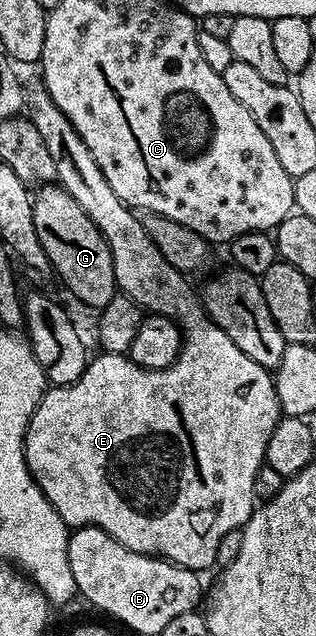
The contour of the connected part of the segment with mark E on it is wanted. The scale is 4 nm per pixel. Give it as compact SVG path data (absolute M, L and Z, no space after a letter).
M36 88L29 94L29 117L31 122L41 132L41 140L49 148L49 153L53 155L53 165L57 167L57 182L64 190L81 204L85 216L97 224L101 236L109 244L109 252L113 256L113 268L115 269L115 284L122 293L128 294L138 306L142 306L144 311L152 314L164 314L173 319L183 332L183 347L177 356L177 360L169 368L164 370L140 370L134 364L127 366L95 366L88 364L85 372L76 382L68 386L51 386L43 391L43 399L37 404L33 416L27 425L27 438L23 441L23 451L27 457L27 467L34 478L35 483L45 492L49 504L57 508L61 520L69 528L78 528L81 526L96 526L105 531L117 544L125 544L133 552L141 552L166 558L168 562L176 562L179 566L184 566L186 570L204 572L210 566L216 565L215 557L217 556L217 544L221 544L221 536L226 536L229 532L238 530L251 519L251 514L257 508L257 499L255 497L255 481L257 480L257 468L265 465L266 445L269 444L270 437L273 436L274 428L281 419L279 401L275 391L275 380L270 369L262 367L241 352L237 345L229 340L225 331L218 327L213 319L207 314L204 303L201 301L198 293L191 291L191 286L186 282L184 271L173 268L165 256L153 244L153 240L147 234L147 227L141 221L140 215L132 207L126 205L113 188L109 188L109 180L97 168L97 160L93 160L93 152L85 148L85 140L77 136L77 128L69 124L65 112L53 104L53 100L48 96L46 90Z

